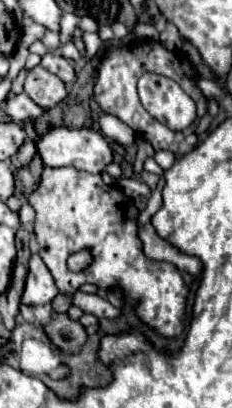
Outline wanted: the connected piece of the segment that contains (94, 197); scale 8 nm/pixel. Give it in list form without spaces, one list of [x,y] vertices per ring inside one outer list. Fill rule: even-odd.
[[[43,167],[39,187],[29,195],[29,203],[37,213],[33,233],[39,255],[53,273],[61,293],[73,295],[83,283],[121,289],[135,303],[139,321],[161,337],[175,341],[185,331],[185,305],[193,277],[187,271],[179,271],[173,263],[153,261],[143,255],[135,223],[139,209],[119,187],[105,185],[101,175],[91,175],[75,167]],[[85,249],[93,257],[89,267],[79,273],[69,271],[65,265],[67,257]]]

